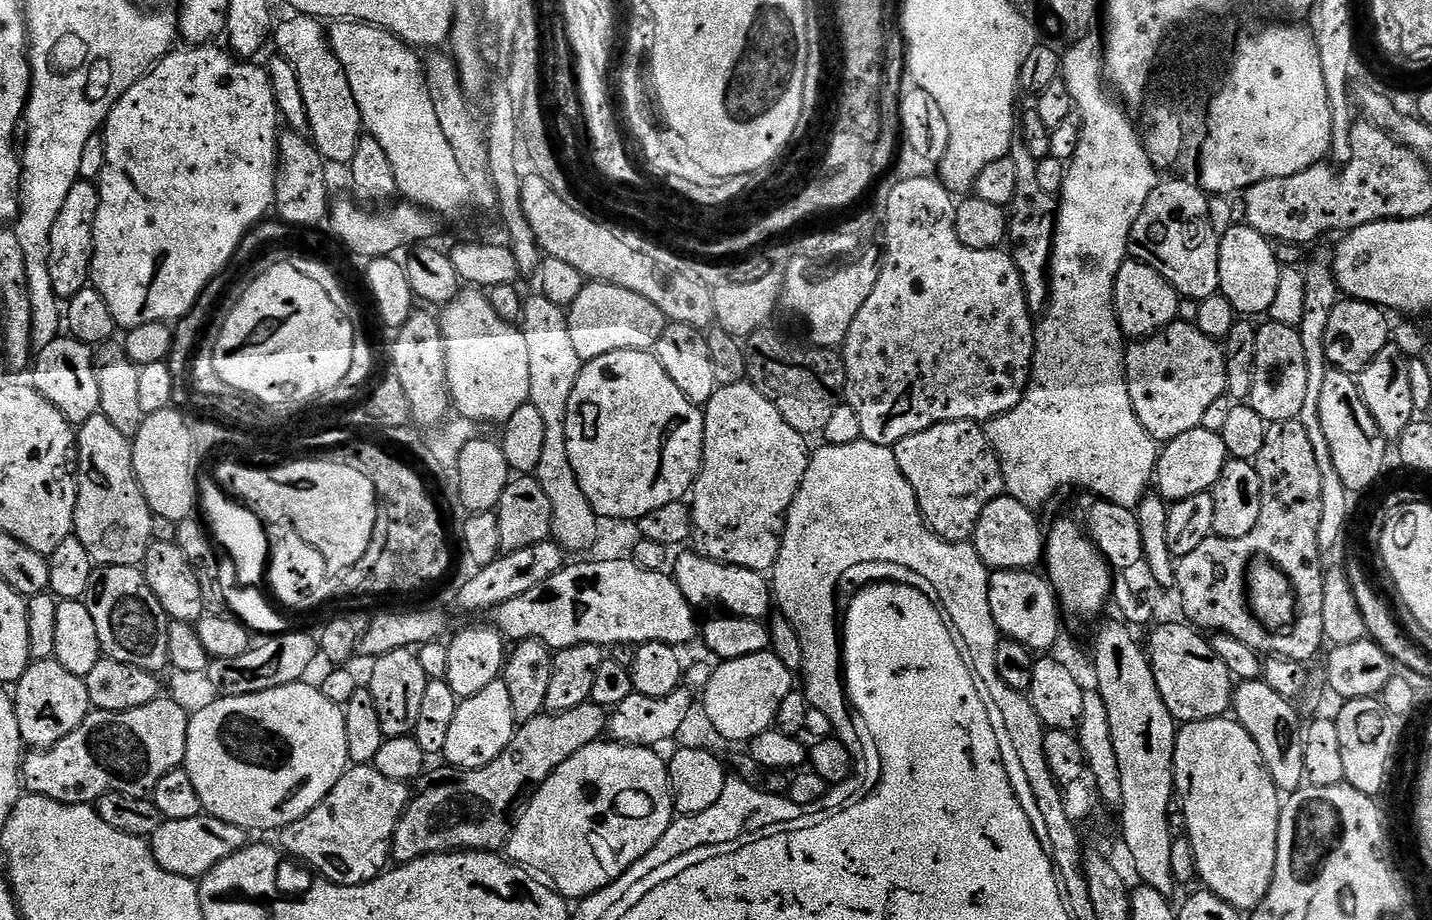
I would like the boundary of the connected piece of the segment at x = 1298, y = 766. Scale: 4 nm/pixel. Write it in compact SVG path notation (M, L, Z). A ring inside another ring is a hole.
M1263 679L1245 680L1234 692L1235 719L1247 730L1250 738L1254 738L1254 742L1264 759L1264 766L1268 769L1268 777L1274 781L1277 789L1284 794L1300 791L1306 780L1304 774L1305 729L1302 727L1302 724L1300 728L1300 716L1296 713L1296 706L1293 701L1282 698L1282 694L1274 691L1272 687L1264 683Z

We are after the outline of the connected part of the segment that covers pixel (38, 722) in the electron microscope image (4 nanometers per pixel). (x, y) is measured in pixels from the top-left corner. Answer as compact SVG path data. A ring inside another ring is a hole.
M54 658L29 664L26 674L22 674L22 678L14 685L14 703L21 741L32 750L53 748L62 742L66 734L82 726L92 708L83 679L70 674L70 670L66 670L66 666Z

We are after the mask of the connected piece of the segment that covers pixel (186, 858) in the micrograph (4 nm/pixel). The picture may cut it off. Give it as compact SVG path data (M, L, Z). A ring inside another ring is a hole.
M201 814L194 818L178 818L165 820L150 837L152 857L170 874L178 874L187 880L199 881L200 877L214 870L222 858L230 858L230 854L238 854L238 850L247 848L250 836L245 829L234 826L230 822L222 822L217 816Z

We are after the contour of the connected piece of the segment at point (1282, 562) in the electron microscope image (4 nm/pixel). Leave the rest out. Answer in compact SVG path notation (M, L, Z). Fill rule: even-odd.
M1299 419L1269 424L1266 442L1262 442L1262 450L1254 463L1262 482L1262 510L1254 530L1250 530L1246 538L1222 538L1213 534L1191 554L1179 557L1176 560L1175 589L1182 596L1185 618L1193 628L1236 638L1250 646L1250 650L1268 658L1308 664L1325 643L1322 594L1326 564L1320 561L1322 551L1318 542L1322 519L1322 479L1319 478L1310 438ZM1257 558L1275 564L1292 583L1298 617L1289 630L1268 631L1253 616L1246 577L1250 565Z

